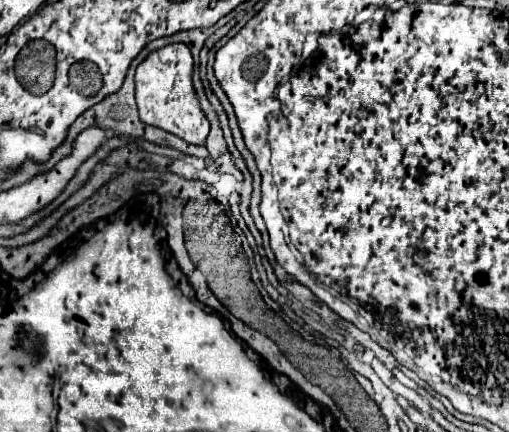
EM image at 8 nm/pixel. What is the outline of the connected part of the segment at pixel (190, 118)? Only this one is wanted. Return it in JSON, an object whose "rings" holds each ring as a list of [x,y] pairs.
{"rings":[[[169,44],[147,56],[137,66],[135,74],[135,100],[139,108],[139,118],[147,126],[161,128],[185,140],[187,144],[201,146],[209,134],[209,122],[199,108],[193,84],[193,56],[185,44]]]}

